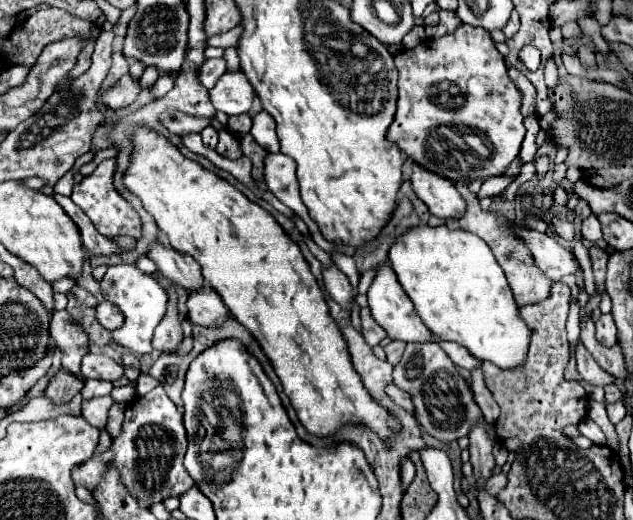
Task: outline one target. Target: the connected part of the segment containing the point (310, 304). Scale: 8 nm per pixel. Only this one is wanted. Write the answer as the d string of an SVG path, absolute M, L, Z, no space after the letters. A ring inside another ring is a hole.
M141 125L131 133L131 143L133 151L129 157L129 169L123 175L123 185L129 193L141 199L145 211L155 219L159 231L167 235L169 243L177 251L191 255L201 265L205 281L221 295L219 297L211 287L189 291L189 319L197 325L209 327L219 325L231 311L233 317L237 317L239 323L243 323L261 343L277 377L281 379L285 395L291 399L299 421L309 433L323 437L333 433L341 423L347 423L347 419L353 419L355 423L367 423L373 431L387 439L391 431L399 427L399 423L391 415L387 415L387 411L379 407L363 387L357 371L351 365L345 339L329 315L329 307L309 269L309 263L303 259L297 243L281 229L275 217L263 207L249 201L229 181L211 173L197 161L187 159L165 135Z

